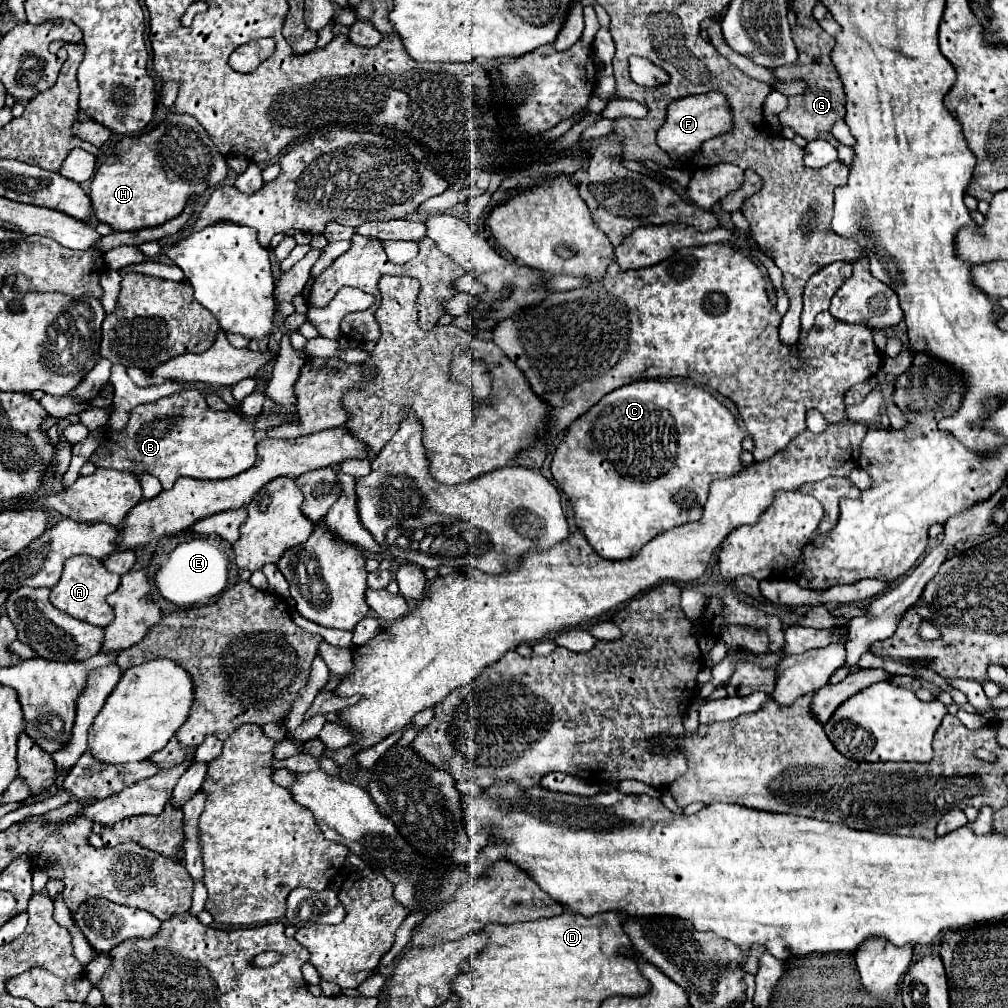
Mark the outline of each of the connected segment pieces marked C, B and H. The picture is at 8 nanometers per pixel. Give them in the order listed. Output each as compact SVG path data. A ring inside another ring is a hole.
M639 380L639 382L617 388L611 394L603 396L601 402L597 402L587 414L579 416L569 426L565 438L559 442L555 456L551 460L551 474L557 480L559 488L571 498L573 510L575 510L575 524L583 530L583 534L587 536L587 542L597 550L597 554L603 558L609 558L609 560L627 560L627 558L635 556L647 544L647 534L661 534L665 530L677 528L681 524L701 520L703 504L707 500L711 482L737 476L745 468L741 462L743 440L745 440L745 432L737 424L731 410L727 406L723 406L713 394L705 392L701 386L695 386L689 382L673 382L673 380Z
M181 390L153 404L133 408L127 428L103 436L91 460L101 468L133 474L151 472L167 490L181 476L223 480L249 470L257 458L257 442L255 418L247 418L233 408L213 410L197 390Z
M167 112L165 120L157 124L157 128L137 136L125 136L115 144L113 152L115 154L105 158L95 170L89 192L95 218L109 224L113 230L139 230L165 224L167 220L177 218L193 196L201 196L207 188L221 184L227 176L225 156L217 152L217 146L213 144L213 140L209 140L205 128L201 128L201 124L189 114Z

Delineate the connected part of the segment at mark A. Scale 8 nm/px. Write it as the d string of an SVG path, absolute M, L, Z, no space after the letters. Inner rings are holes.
M73 556L65 562L61 580L51 590L51 602L59 610L85 620L93 626L105 628L113 620L113 608L107 604L107 596L117 590L121 576L109 572L105 564L93 556Z

